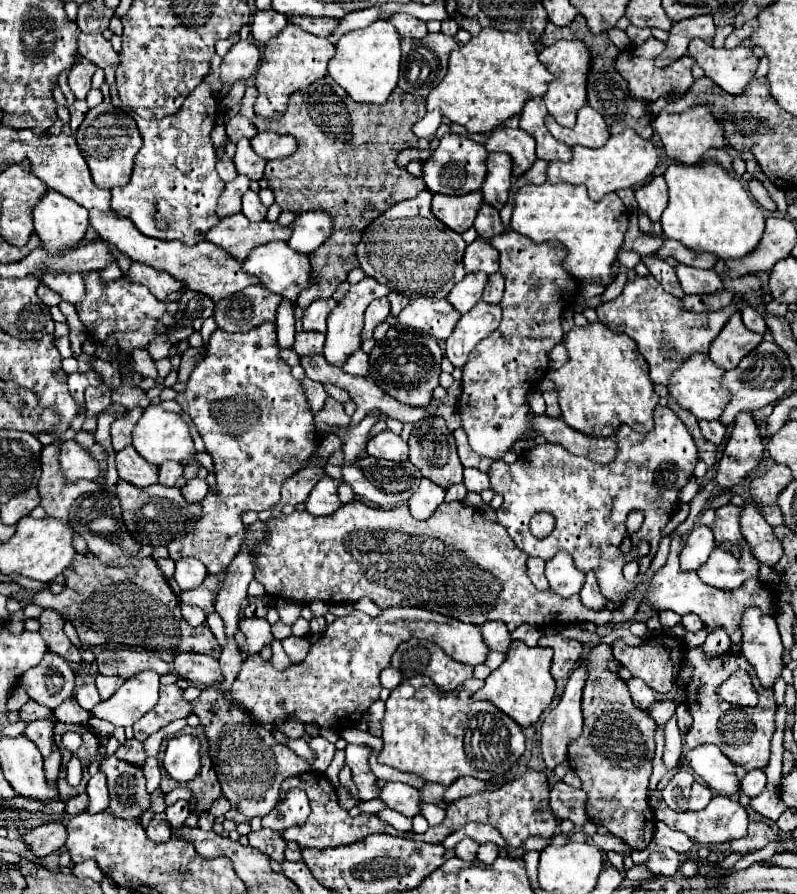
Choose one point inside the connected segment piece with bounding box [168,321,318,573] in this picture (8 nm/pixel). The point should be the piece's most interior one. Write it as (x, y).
(253, 415)

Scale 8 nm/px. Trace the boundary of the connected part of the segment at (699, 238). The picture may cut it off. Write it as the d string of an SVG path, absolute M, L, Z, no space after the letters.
M672 163L664 179L670 189L670 203L660 219L666 237L680 241L696 253L712 253L718 259L742 259L758 247L764 235L764 211L750 199L742 183L722 167L716 163L694 167Z

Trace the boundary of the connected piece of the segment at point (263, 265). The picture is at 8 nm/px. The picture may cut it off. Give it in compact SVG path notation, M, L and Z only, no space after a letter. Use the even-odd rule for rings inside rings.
M272 241L258 245L250 251L250 255L242 261L242 269L254 277L260 279L260 283L270 289L272 293L278 293L286 299L296 301L298 293L308 285L310 281L310 261L306 255L300 255L288 247L286 241Z

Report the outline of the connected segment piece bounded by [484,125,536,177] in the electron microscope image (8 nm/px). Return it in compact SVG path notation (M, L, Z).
M498 125L488 133L486 141L486 151L504 151L512 157L514 163L514 177L522 175L526 169L532 167L536 161L534 153L534 139L528 135L524 129L512 129L512 127L502 127Z

